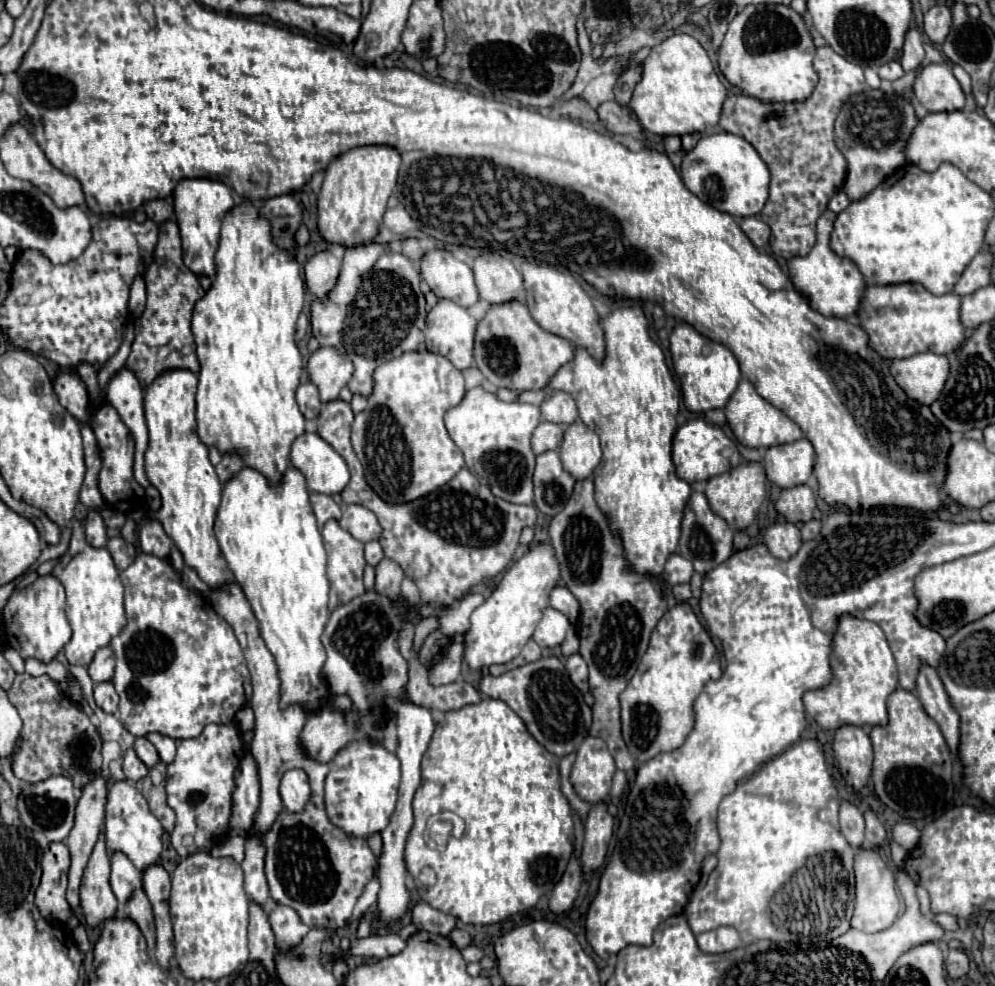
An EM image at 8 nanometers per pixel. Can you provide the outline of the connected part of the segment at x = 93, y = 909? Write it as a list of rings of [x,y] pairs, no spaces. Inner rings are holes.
[[[99,837],[81,879],[81,911],[91,929],[101,927],[111,915],[117,915],[117,899],[109,887],[109,855],[103,837]]]

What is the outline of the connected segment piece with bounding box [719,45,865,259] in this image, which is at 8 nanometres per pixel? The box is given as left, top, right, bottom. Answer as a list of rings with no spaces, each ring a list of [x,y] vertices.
[[[829,45],[817,49],[813,67],[819,73],[819,83],[807,101],[761,103],[747,95],[733,95],[723,103],[719,119],[719,127],[747,139],[771,171],[769,201],[761,217],[773,233],[773,255],[783,259],[807,255],[815,245],[815,221],[845,181],[845,157],[833,143],[833,123],[841,105],[853,93],[865,89],[863,69],[843,59]]]

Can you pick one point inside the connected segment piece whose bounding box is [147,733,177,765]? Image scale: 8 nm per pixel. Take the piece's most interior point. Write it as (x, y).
(166, 746)

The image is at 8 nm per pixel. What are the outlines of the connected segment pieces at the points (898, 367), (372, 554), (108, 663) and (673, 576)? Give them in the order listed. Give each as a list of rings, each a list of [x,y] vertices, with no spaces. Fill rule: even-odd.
[[[925,351],[907,359],[893,359],[891,375],[911,399],[921,405],[931,405],[947,381],[949,361],[945,355]]]
[[[369,541],[369,543],[365,545],[365,559],[367,559],[369,565],[375,567],[383,557],[385,557],[385,555],[383,555],[383,549],[381,549],[381,545],[379,545],[377,541]]]
[[[101,647],[91,665],[87,667],[89,669],[89,675],[95,683],[103,683],[103,681],[109,681],[113,677],[113,669],[115,669],[115,659],[113,659],[113,651],[109,647]]]
[[[679,553],[671,555],[665,563],[665,569],[663,569],[663,579],[669,583],[669,585],[679,585],[679,583],[689,583],[691,581],[691,575],[693,575],[693,567],[687,559],[683,559]]]

